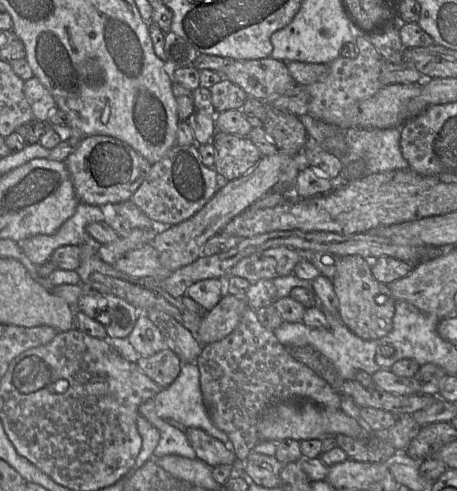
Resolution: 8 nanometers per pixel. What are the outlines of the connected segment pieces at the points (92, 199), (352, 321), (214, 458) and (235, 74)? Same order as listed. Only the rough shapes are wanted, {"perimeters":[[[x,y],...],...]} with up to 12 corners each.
{"perimeters":[[[106,134],[64,163],[80,203],[131,200],[152,164]],[[340,257],[338,316],[364,340],[392,330],[396,299],[370,260]],[[199,428],[185,435],[197,459],[213,468],[236,459],[218,439]],[[270,57],[231,61],[221,74],[259,100],[296,85]]]}

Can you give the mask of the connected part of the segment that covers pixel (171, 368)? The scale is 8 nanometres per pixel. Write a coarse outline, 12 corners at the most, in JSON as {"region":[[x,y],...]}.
{"region":[[171,349],[140,357],[136,365],[162,389],[182,361]]}

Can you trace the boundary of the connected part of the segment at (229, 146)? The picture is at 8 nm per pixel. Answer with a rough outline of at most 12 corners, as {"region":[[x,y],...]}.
{"region":[[216,131],[213,168],[223,181],[262,157],[248,137]]}

